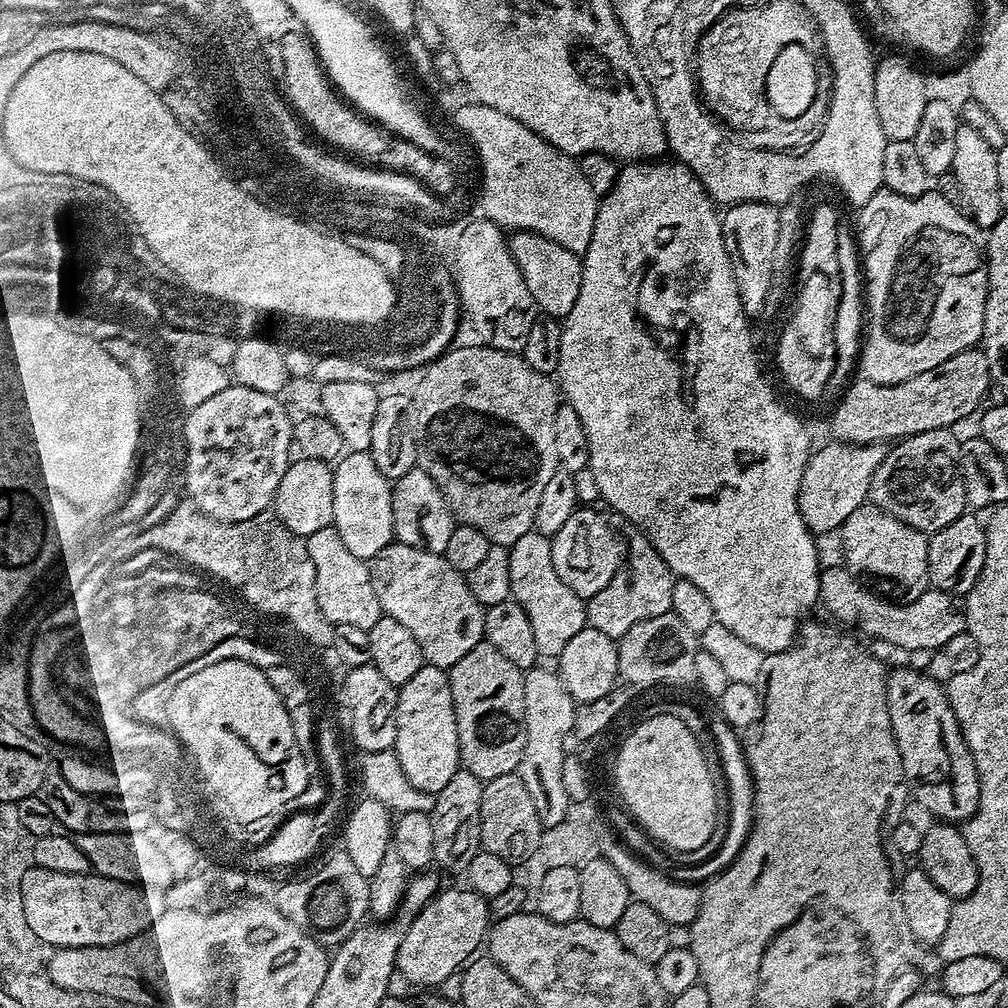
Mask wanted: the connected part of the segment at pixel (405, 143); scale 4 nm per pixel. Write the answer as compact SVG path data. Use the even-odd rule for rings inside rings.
M303 31L286 34L282 38L281 48L282 63L285 67L282 88L286 93L287 103L308 128L312 127L326 143L349 152L344 154L357 161L398 173L408 166L410 148L416 144L410 142L405 136L397 136L384 125L365 118L351 103L342 99L341 93L337 91L329 80L327 72L324 71L320 55L316 53L316 45Z

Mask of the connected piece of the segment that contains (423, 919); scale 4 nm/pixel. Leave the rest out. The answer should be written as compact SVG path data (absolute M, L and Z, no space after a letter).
M464 886L448 888L445 892L444 889L437 891L430 903L407 924L405 934L400 939L400 949L396 955L399 975L404 975L412 984L440 986L450 974L461 971L477 955L476 947L485 943L489 931L488 901L484 897Z

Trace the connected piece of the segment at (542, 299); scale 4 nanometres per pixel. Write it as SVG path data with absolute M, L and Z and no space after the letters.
M513 231L510 236L510 247L514 262L522 270L522 278L537 309L545 316L568 316L570 310L574 310L574 302L578 302L578 290L582 286L584 266L581 257L566 250L566 246L558 246L558 242L548 240L536 232Z

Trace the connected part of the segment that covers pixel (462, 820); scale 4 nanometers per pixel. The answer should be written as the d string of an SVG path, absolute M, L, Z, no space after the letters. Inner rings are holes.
M459 768L450 781L435 793L434 806L429 812L433 825L433 861L446 870L463 872L474 854L480 850L481 790L483 781L469 771Z

